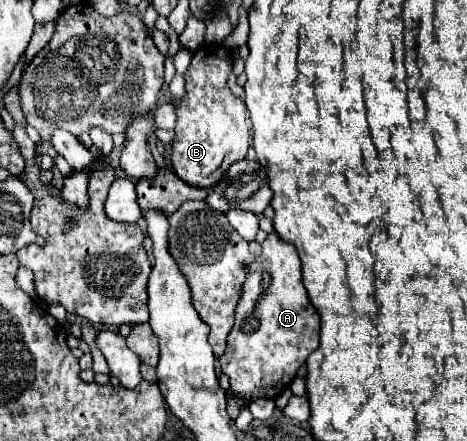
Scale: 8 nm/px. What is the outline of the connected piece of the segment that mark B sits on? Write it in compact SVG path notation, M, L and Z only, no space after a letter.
M192 60L184 74L186 94L182 98L172 98L178 120L170 160L174 174L194 188L218 184L234 162L246 158L250 148L248 112L244 100L228 88L230 72L232 60Z

